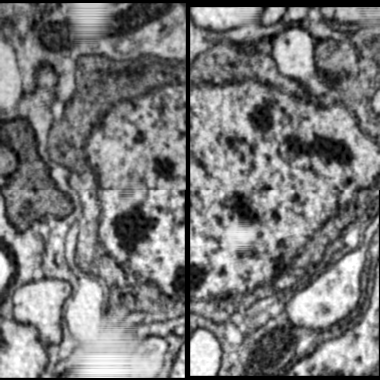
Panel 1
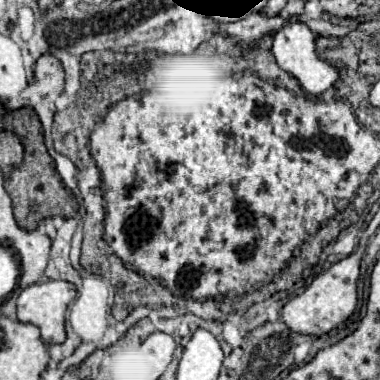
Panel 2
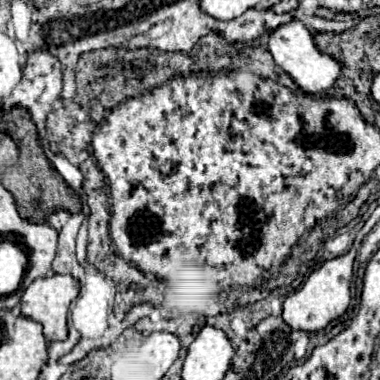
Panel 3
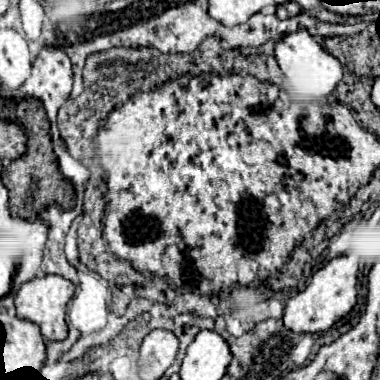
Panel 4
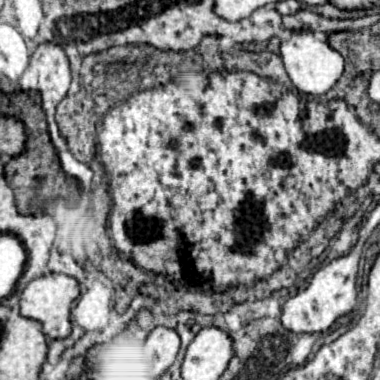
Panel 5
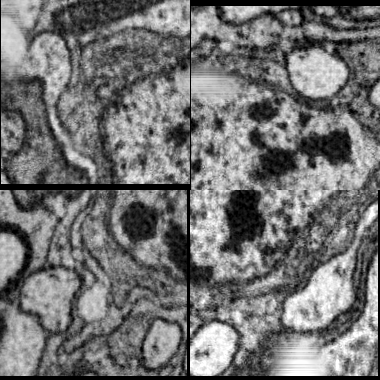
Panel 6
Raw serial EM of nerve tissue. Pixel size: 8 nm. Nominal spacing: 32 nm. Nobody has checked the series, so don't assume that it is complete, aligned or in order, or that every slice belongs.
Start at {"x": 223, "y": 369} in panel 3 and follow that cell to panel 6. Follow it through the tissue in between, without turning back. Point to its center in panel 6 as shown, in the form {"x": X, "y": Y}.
{"x": 211, "y": 352}

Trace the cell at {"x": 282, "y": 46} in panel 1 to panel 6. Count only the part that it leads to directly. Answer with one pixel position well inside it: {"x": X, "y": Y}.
{"x": 318, "y": 75}

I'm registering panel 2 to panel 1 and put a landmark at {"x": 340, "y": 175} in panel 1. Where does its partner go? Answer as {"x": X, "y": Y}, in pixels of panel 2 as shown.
{"x": 337, "y": 169}

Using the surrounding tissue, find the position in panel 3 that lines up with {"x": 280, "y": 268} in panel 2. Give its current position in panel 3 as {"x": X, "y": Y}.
{"x": 279, "y": 265}

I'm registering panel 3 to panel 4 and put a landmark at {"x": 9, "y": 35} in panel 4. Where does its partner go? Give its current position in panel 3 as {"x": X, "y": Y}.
{"x": 0, "y": 35}

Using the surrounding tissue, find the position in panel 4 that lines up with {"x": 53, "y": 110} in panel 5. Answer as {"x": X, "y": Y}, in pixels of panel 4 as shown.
{"x": 56, "y": 110}

